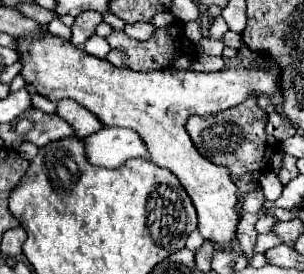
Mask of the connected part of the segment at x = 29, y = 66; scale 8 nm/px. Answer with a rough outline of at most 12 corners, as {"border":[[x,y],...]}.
{"border":[[50,33],[18,39],[26,85],[134,129],[222,247],[242,219],[228,169],[184,125],[250,95],[276,69],[118,69]]}

